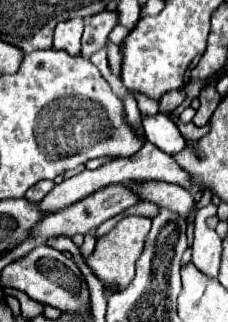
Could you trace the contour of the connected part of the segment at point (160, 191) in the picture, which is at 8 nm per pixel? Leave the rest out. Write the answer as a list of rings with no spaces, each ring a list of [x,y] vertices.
[[[147,180],[147,182],[125,182],[125,186],[139,196],[139,200],[147,200],[157,204],[159,208],[169,208],[181,216],[185,216],[187,221],[187,240],[191,247],[194,238],[194,207],[193,196],[189,190],[181,186],[173,186],[167,182],[157,182],[157,180]]]

